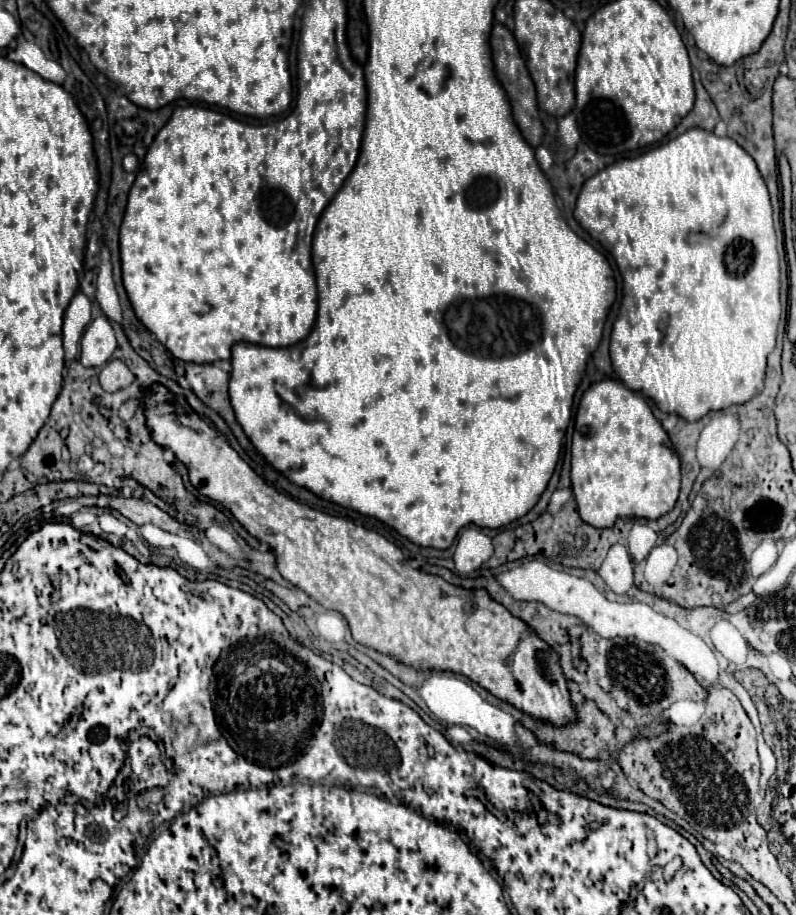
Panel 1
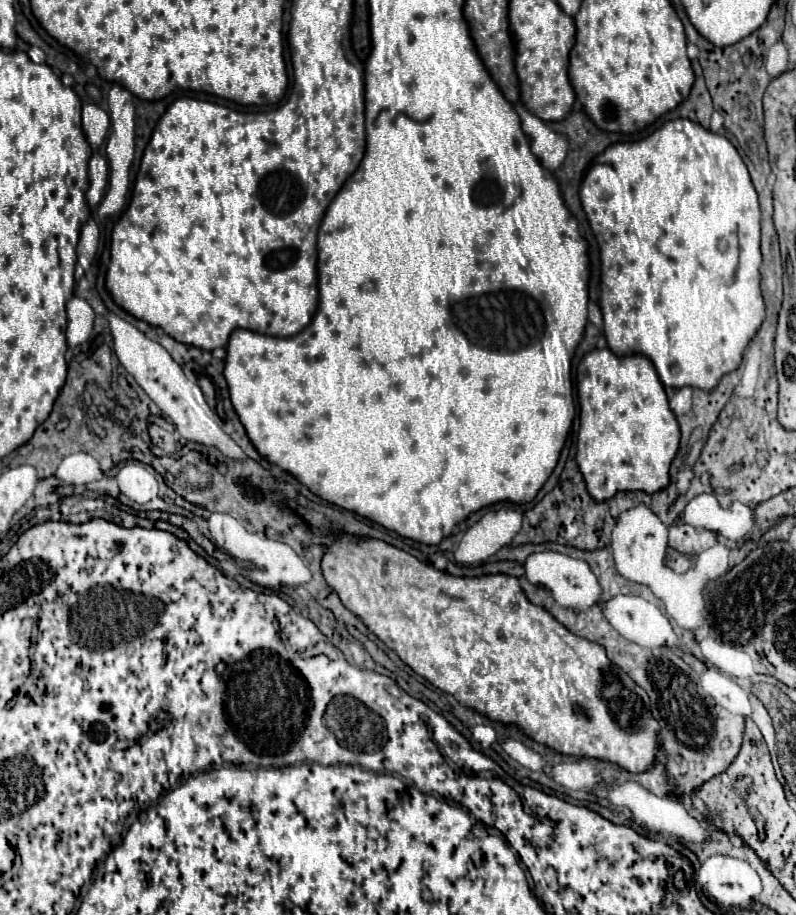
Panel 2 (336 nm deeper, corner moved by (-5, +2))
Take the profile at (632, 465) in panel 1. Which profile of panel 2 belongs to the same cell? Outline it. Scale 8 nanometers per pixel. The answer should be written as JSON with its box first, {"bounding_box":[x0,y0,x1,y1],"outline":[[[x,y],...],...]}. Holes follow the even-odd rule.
{"bounding_box":[576,349,680,503],"outline":[[[610,349],[590,351],[578,365],[580,431],[577,435],[576,463],[584,475],[590,497],[598,503],[612,499],[618,491],[644,491],[648,495],[670,485],[670,465],[678,453],[680,427],[668,407],[664,387],[650,359],[642,355],[618,357]]]}

